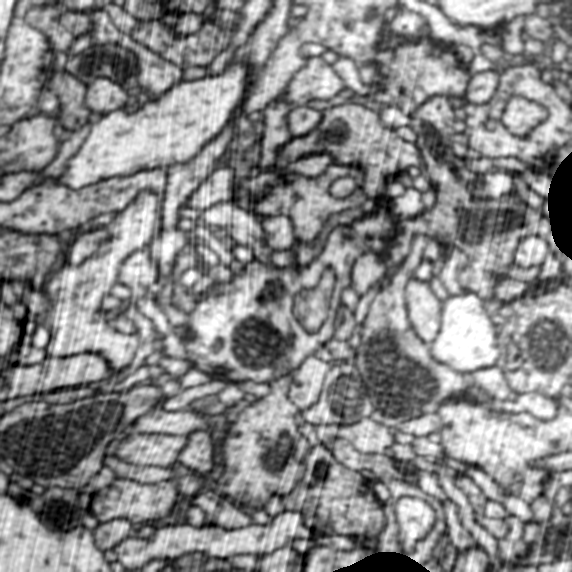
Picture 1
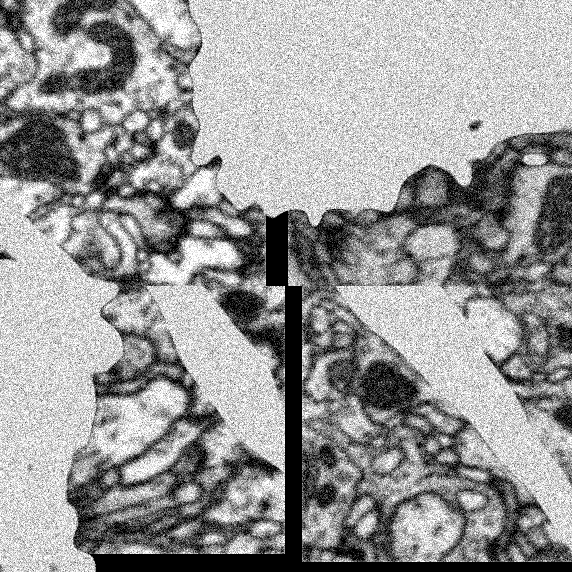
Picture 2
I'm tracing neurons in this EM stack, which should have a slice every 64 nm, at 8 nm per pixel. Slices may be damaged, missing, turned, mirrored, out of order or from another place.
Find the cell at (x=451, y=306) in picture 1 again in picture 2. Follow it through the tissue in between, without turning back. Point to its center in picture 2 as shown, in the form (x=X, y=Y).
(x=491, y=329)

